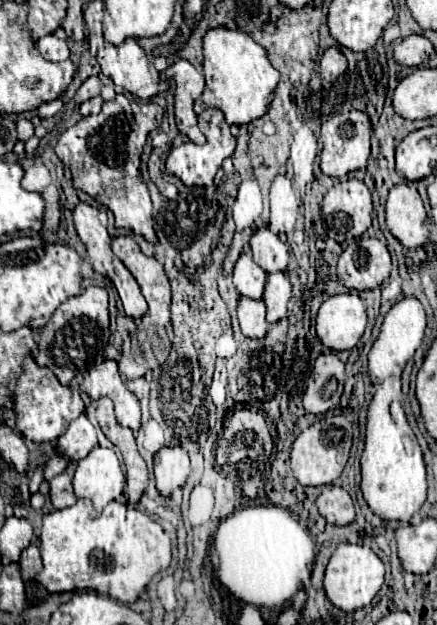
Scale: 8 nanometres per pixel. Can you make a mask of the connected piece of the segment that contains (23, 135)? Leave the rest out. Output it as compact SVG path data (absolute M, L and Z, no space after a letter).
M18 119L16 125L18 125L18 139L20 139L20 141L28 141L28 139L34 135L34 125L32 125L32 121L28 121L28 119Z

